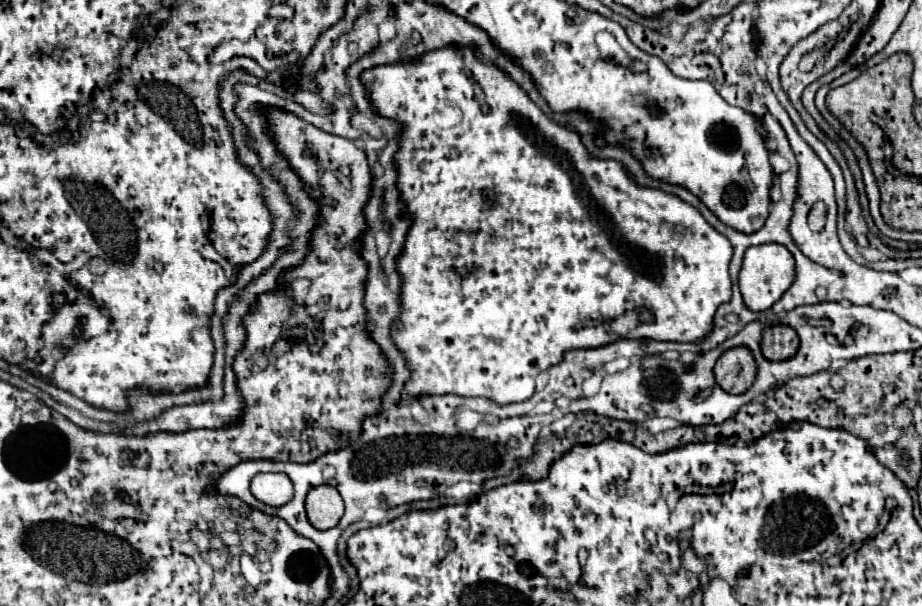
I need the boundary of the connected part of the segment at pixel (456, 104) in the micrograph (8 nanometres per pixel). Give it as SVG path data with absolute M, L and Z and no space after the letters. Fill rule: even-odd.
M447 45L429 53L423 53L417 59L407 59L395 65L377 65L365 69L361 83L367 89L367 99L377 117L387 117L399 123L401 131L397 137L397 151L393 155L397 169L397 189L401 193L401 203L407 207L411 227L407 233L401 254L396 258L396 270L401 275L401 293L399 297L399 317L391 329L391 339L399 353L403 355L411 377L405 381L399 405L417 403L421 397L431 395L459 395L459 397L487 397L499 405L527 401L535 393L535 377L541 371L563 361L565 351L573 349L597 349L611 345L623 337L627 339L657 339L657 341L679 341L679 343L699 343L713 331L713 319L719 305L731 301L731 279L729 279L729 261L733 249L729 239L713 229L697 207L683 201L673 193L661 189L651 189L635 183L629 177L627 167L615 159L597 159L593 157L581 141L577 131L571 131L567 125L547 117L527 93L511 79L507 71L485 63L479 57L479 47L467 45ZM485 189L497 193L497 207L485 209ZM457 269L471 269L467 277L461 277ZM647 307L653 311L653 323L639 323L637 329L627 335L617 335L609 329L609 323L619 315L631 309Z

